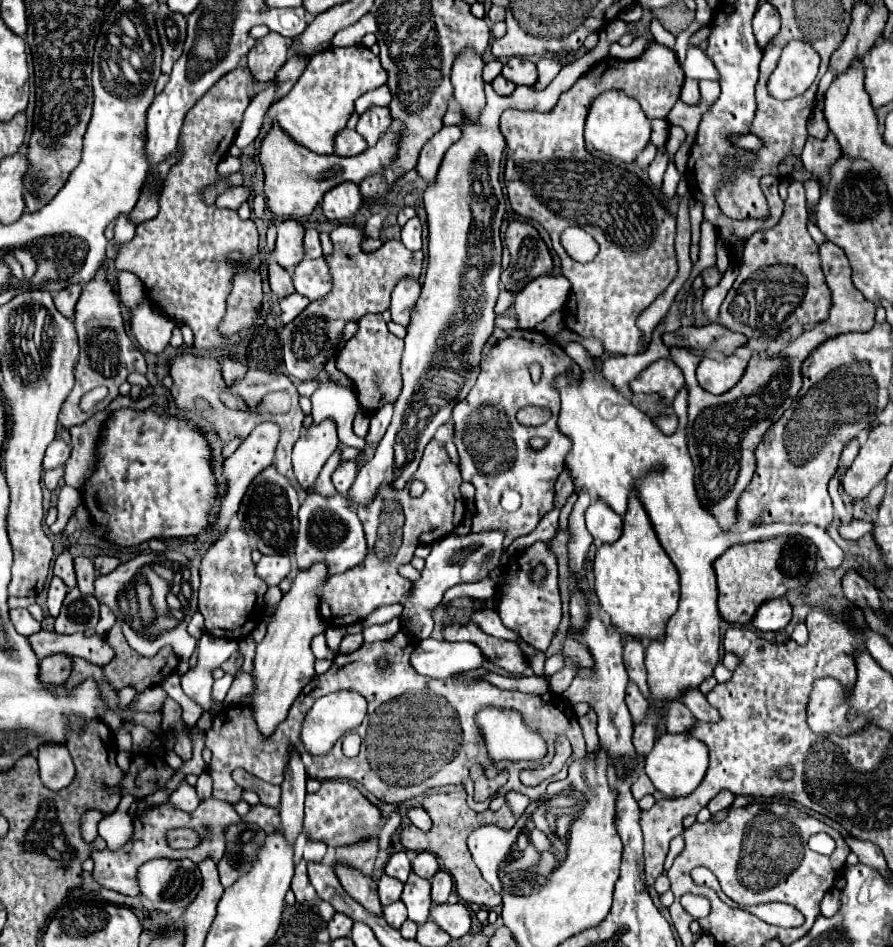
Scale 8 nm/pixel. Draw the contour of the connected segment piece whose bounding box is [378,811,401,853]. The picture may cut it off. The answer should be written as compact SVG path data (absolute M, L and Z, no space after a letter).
M394 811L386 818L386 822L378 836L378 844L379 849L383 849L381 851L387 852L387 848L390 845L391 837L395 833L395 831L399 828L401 825L401 815Z

